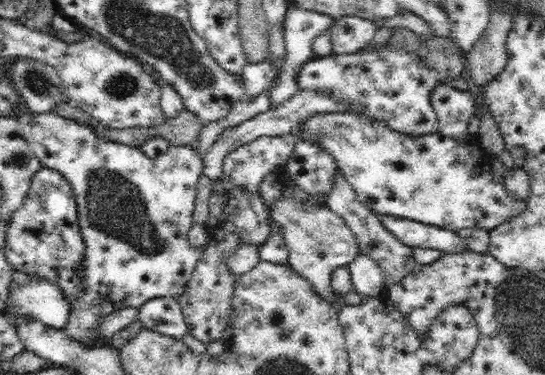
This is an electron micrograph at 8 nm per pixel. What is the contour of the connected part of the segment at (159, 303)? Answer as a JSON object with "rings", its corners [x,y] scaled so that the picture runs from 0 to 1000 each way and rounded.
{"rings":[[[316,789],[279,795],[253,824],[255,853],[281,885],[323,904],[347,885],[327,797]]]}

